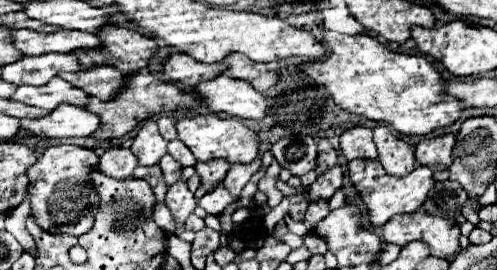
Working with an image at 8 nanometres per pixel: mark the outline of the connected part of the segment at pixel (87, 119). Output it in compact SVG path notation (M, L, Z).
M59 104L59 108L51 110L47 116L23 118L21 128L37 136L47 136L47 138L91 136L99 128L99 116L83 108Z

